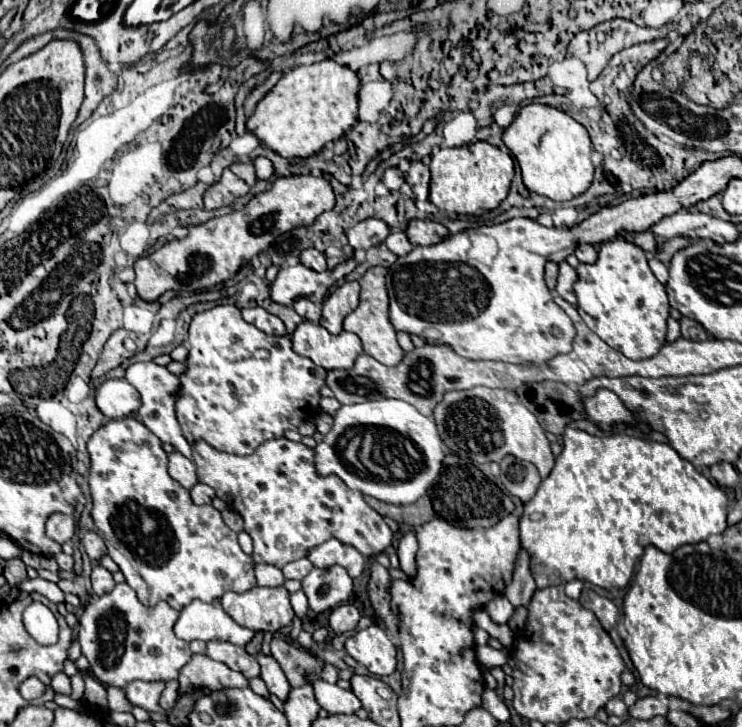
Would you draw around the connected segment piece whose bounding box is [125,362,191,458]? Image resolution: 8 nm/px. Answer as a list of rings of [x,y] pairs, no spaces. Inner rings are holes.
[[[137,362],[137,364],[131,364],[127,368],[127,374],[125,378],[137,388],[137,392],[141,394],[141,408],[139,408],[139,416],[143,420],[143,424],[159,438],[163,440],[165,444],[171,444],[173,448],[177,448],[181,454],[185,454],[187,458],[191,456],[191,444],[185,440],[183,432],[181,432],[181,426],[177,422],[177,416],[175,416],[175,402],[179,398],[179,390],[181,390],[181,382],[179,382],[179,376],[171,374],[167,368],[155,364],[155,362]]]

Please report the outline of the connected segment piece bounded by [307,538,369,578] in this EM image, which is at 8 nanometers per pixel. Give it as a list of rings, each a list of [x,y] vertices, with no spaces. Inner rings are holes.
[[[331,538],[327,542],[323,542],[321,546],[313,548],[307,556],[313,566],[317,568],[325,568],[325,566],[333,566],[333,564],[339,564],[343,566],[351,578],[357,578],[363,574],[363,570],[369,566],[367,558],[353,546],[349,544],[343,544],[341,540],[337,538]]]

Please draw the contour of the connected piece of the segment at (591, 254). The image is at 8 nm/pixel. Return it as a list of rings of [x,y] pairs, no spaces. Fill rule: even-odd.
[[[581,244],[575,252],[577,260],[579,262],[585,262],[585,264],[595,264],[597,262],[597,248],[591,246],[591,244]]]

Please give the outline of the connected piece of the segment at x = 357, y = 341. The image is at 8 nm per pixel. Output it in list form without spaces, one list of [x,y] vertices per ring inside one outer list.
[[[301,322],[293,334],[293,350],[305,358],[311,358],[317,366],[325,368],[325,370],[333,370],[333,368],[351,368],[355,364],[355,360],[363,354],[363,346],[361,346],[361,338],[357,334],[351,332],[341,332],[337,336],[329,334],[321,324],[313,324],[313,322]]]

